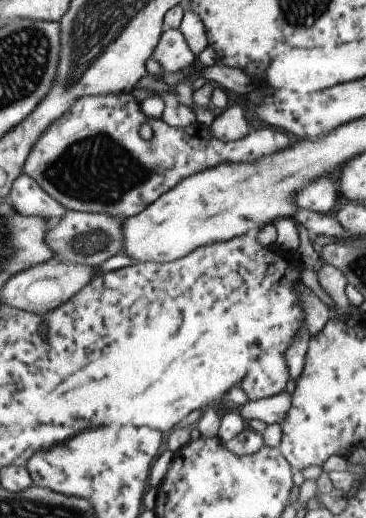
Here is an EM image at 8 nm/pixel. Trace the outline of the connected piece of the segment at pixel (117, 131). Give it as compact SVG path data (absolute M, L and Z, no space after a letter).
M129 93L82 97L62 113L33 144L21 172L27 174L38 186L58 204L73 211L114 215L118 220L136 216L161 194L174 188L187 176L218 166L220 163L253 163L274 151L291 147L296 138L281 130L270 127L251 129L237 141L218 140L211 135L209 126L197 121L185 127L171 127L162 119L148 121L151 126L149 139L138 135L138 126L148 121L139 109L139 102Z

